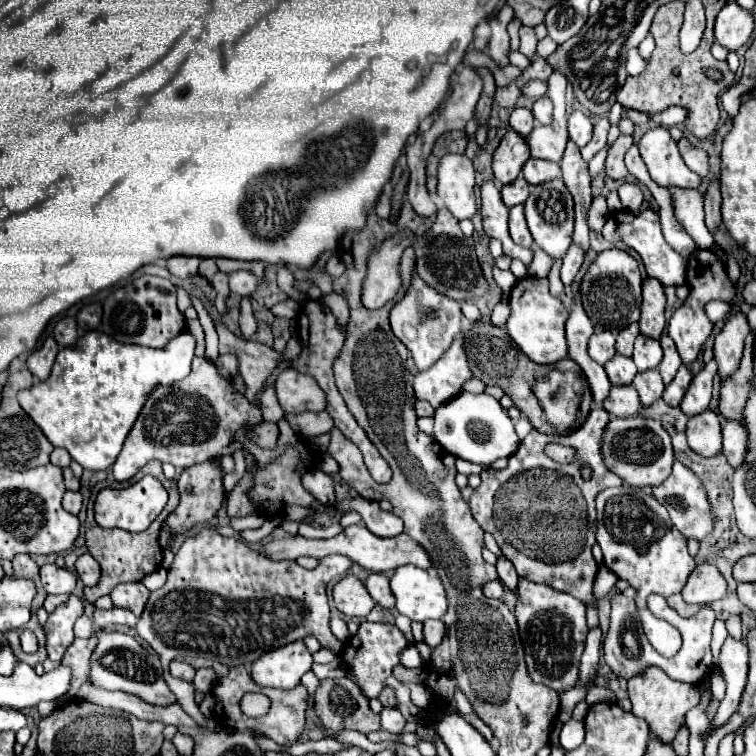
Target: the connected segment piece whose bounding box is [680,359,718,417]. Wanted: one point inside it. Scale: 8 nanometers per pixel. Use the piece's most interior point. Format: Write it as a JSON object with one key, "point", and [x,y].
{"point":[697,398]}

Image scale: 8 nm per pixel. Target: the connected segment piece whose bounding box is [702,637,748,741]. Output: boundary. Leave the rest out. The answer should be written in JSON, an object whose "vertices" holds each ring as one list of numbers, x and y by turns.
{"vertices":[[728,637,722,645,720,667,722,667,722,677,726,681,726,697,710,721,710,731,702,735,702,741,706,741,714,729,726,725,740,705,740,697,742,697,742,691,746,685,746,673,748,673,748,647,742,641]]}

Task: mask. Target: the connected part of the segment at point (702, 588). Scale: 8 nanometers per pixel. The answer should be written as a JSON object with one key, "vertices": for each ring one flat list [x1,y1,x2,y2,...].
{"vertices":[[710,563,696,565,682,589,684,601,696,605,718,601,724,595,726,595,726,581,720,575,720,571]]}

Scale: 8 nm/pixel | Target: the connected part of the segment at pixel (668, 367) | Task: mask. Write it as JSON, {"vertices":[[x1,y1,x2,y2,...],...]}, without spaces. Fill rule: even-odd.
{"vertices":[[662,335,660,343,662,343,662,349,664,349,664,359,658,365,658,373,662,375,664,385,668,385,674,379,674,375,676,375,678,367,682,365,682,361,680,361,680,355,674,347,674,341,668,335]]}

